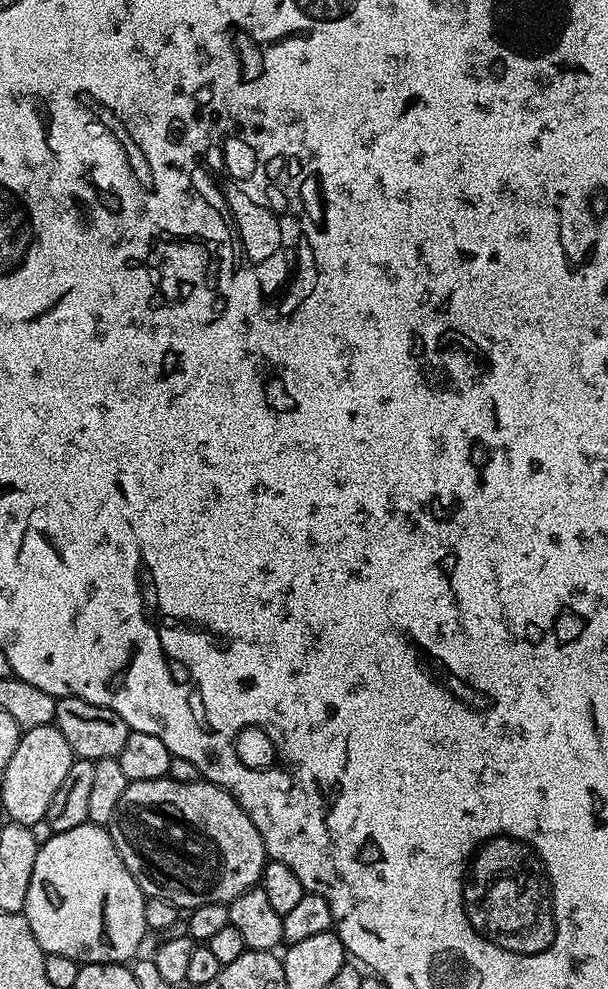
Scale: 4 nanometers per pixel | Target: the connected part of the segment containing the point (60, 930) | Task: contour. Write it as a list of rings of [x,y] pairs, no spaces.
[[[89,822],[82,826],[74,826],[74,830],[54,832],[50,842],[37,847],[36,857],[34,858],[34,874],[30,874],[30,890],[26,890],[26,902],[24,903],[22,915],[28,920],[30,930],[34,930],[34,938],[38,938],[38,946],[42,946],[45,954],[62,954],[62,958],[75,960],[79,965],[128,964],[137,955],[135,952],[139,950],[140,943],[144,940],[144,935],[149,931],[146,926],[145,899],[145,894],[138,886],[138,882],[134,882],[134,874],[130,874],[130,870],[126,870],[126,862],[122,862],[122,858],[110,838],[107,827]]]

